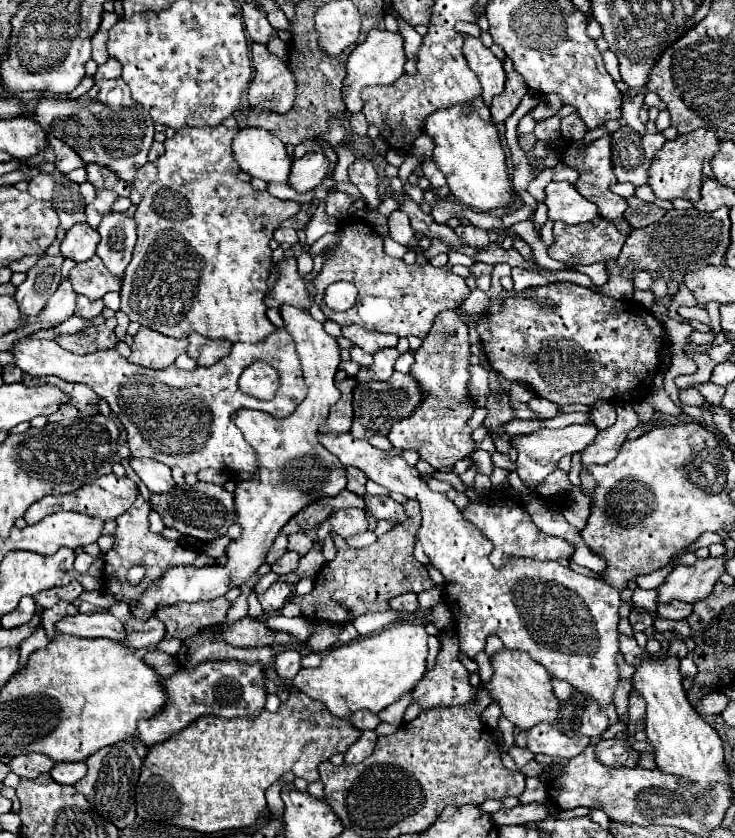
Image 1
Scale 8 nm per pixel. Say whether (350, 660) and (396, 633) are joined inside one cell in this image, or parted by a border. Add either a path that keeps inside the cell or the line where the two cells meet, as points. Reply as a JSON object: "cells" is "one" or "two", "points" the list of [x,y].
{"cells":"one","points":[[388,654]]}

